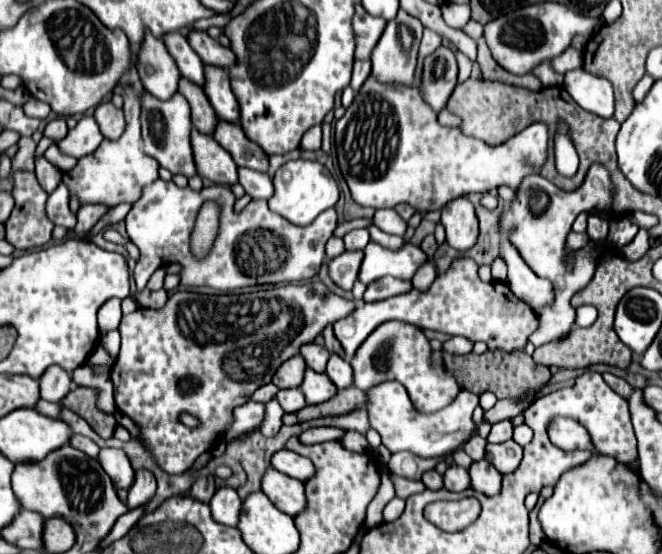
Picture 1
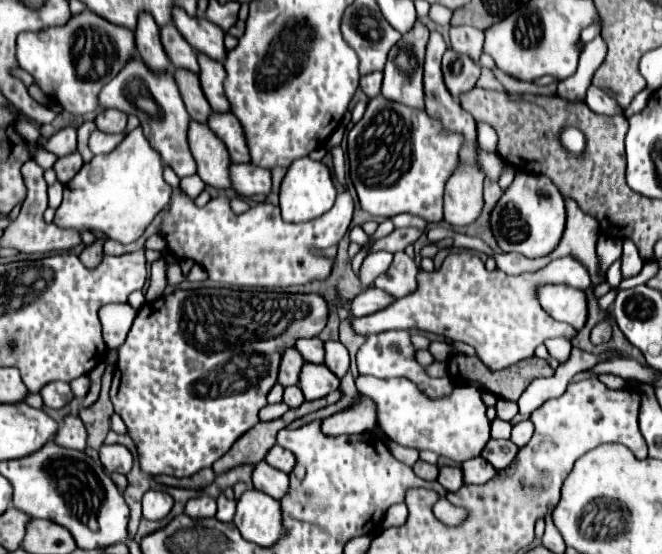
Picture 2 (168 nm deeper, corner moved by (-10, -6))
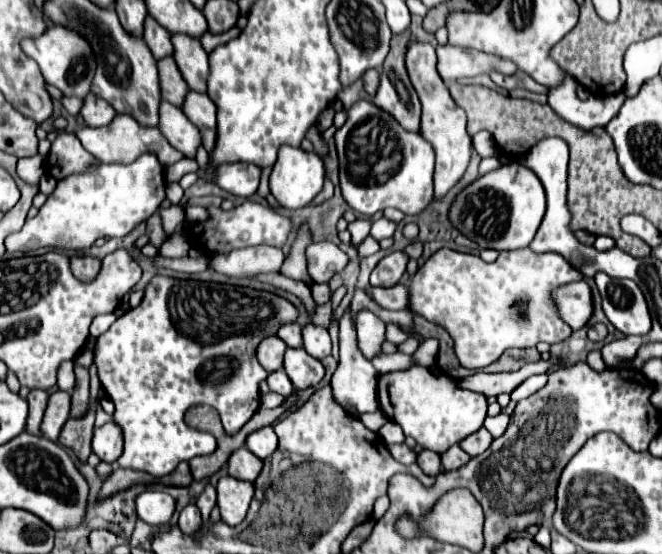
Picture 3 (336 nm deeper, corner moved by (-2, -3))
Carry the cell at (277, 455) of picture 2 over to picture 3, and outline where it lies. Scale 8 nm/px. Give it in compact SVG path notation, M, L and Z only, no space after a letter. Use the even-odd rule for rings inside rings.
M261 427L259 431L253 431L247 435L245 447L255 453L259 459L267 459L277 449L277 435L273 427Z

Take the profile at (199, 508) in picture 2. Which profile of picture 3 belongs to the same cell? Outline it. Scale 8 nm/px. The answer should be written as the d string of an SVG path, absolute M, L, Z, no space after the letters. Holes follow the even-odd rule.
M187 505L183 511L181 511L181 515L179 515L179 529L187 535L191 535L191 533L195 533L195 531L199 531L199 527L203 525L203 521L201 521L201 515L199 515L199 509L195 507L195 505Z

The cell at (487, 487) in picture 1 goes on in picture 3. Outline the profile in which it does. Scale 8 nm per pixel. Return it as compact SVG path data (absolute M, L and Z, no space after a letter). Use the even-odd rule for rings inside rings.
M459 445L455 447L449 447L447 451L441 453L441 467L443 471L453 471L453 469L459 469L461 465L465 465L469 461L469 455L465 451L461 451Z

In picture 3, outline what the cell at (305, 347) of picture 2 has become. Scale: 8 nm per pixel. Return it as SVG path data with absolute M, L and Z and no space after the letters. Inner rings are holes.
M285 323L283 327L279 327L277 337L281 337L287 347L301 347L301 327L297 323Z

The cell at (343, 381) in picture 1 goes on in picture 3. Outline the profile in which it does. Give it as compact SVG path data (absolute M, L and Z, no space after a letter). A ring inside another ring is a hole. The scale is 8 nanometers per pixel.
M307 323L303 329L303 349L307 349L309 355L315 359L323 359L331 353L331 337L325 327Z

